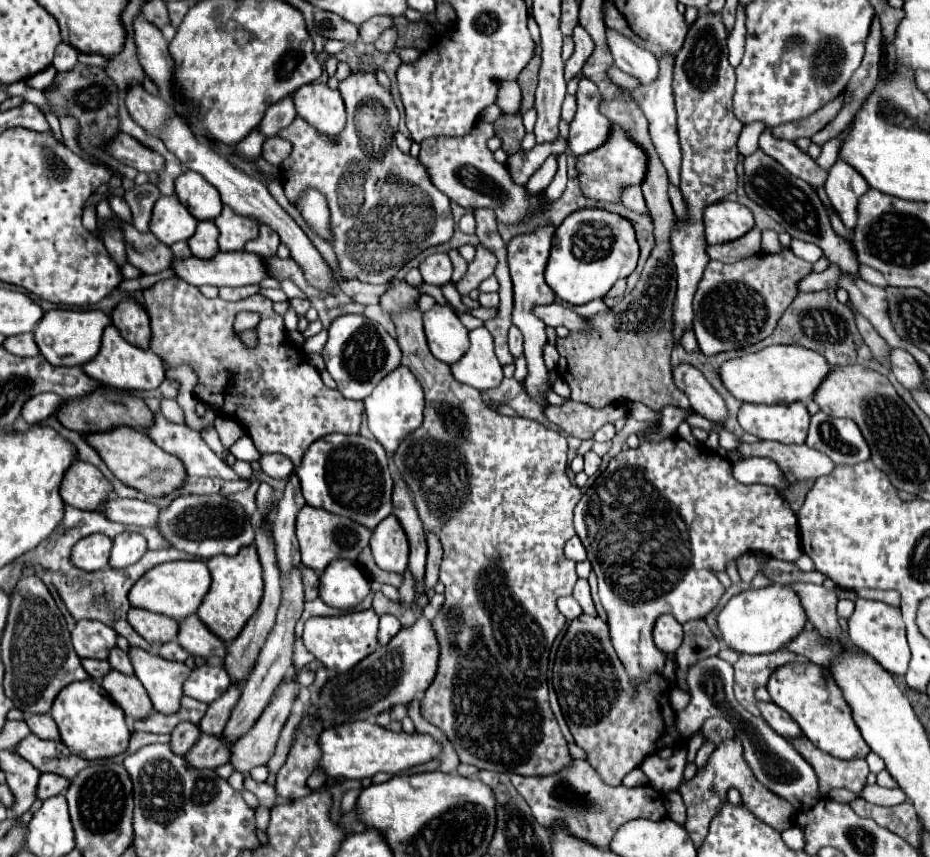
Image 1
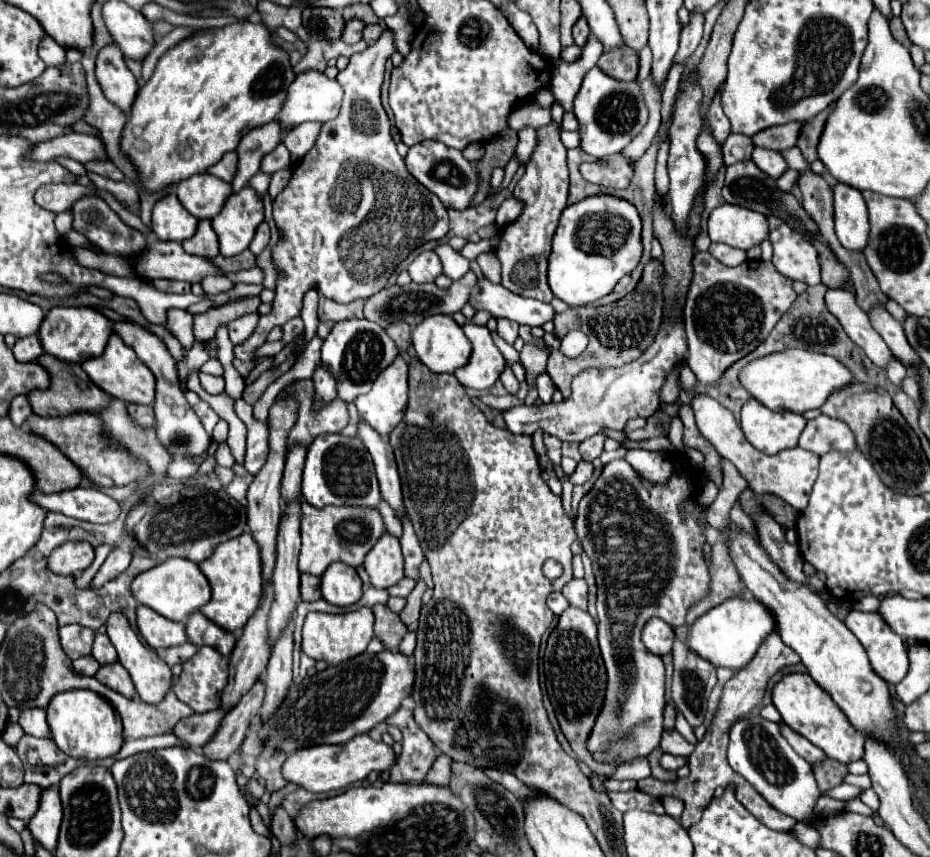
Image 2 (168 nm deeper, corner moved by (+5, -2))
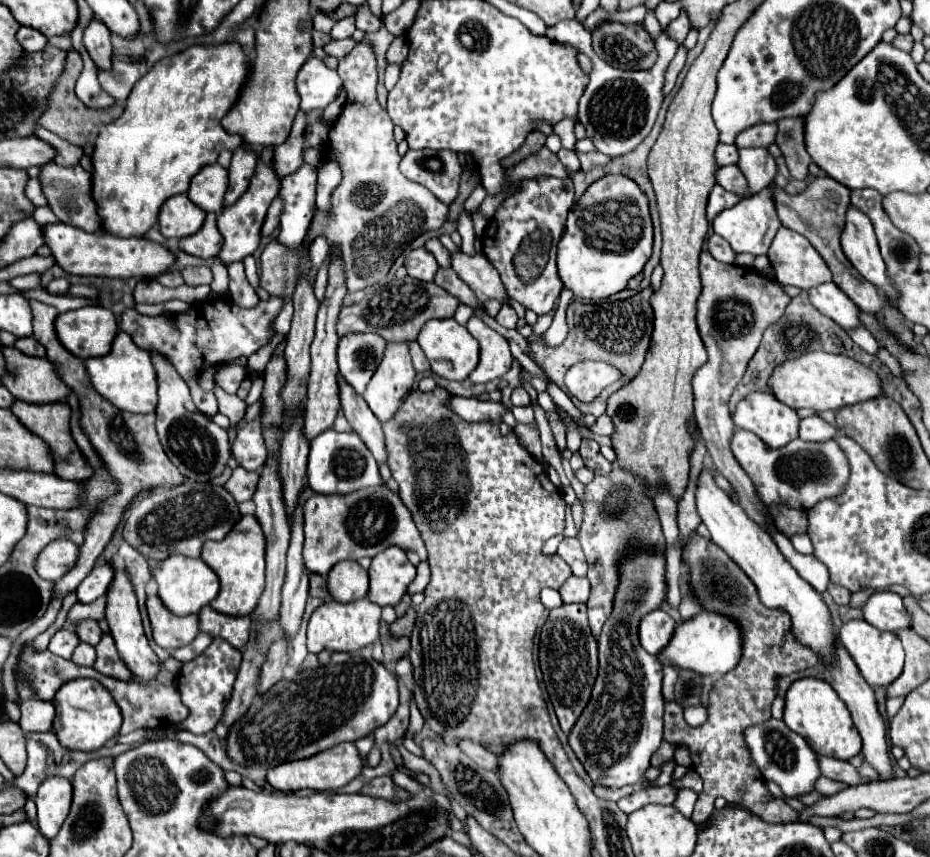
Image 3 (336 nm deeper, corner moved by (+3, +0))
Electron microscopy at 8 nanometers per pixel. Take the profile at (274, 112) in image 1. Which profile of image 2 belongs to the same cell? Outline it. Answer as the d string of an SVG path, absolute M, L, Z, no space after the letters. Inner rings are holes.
M276 121L254 127L250 133L246 133L242 137L242 141L236 149L240 169L238 169L238 177L234 177L234 181L232 181L234 191L240 191L246 185L246 181L258 173L260 159L266 153L270 153L272 149L276 149L276 145L280 141L282 141L282 129L280 129L280 125L276 125Z

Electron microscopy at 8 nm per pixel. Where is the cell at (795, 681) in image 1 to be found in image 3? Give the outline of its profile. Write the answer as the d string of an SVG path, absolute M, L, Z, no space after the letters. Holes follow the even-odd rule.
M804 677L790 685L786 693L786 709L784 709L784 723L802 735L806 743L824 757L834 757L848 761L850 757L858 755L862 749L862 739L852 723L850 711L844 701L836 695L836 691L818 677Z

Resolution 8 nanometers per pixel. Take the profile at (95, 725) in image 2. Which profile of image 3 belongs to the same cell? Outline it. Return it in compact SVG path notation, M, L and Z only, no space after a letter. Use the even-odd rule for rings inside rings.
M76 679L64 683L56 697L52 699L52 703L56 707L54 733L60 739L60 743L68 749L96 751L102 745L106 745L106 741L114 739L122 725L120 707L116 705L114 697L100 681L94 679Z

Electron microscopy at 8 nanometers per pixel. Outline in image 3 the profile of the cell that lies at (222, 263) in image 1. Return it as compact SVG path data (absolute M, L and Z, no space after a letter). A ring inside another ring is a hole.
M66 223L42 225L44 245L50 247L50 255L56 265L70 275L80 277L156 277L174 263L174 255L164 247L148 239L122 239L104 233L86 233Z

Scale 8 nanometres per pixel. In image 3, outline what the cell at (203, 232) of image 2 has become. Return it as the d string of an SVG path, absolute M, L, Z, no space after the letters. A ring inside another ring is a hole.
M208 213L204 225L200 227L200 231L196 231L190 237L180 239L178 247L184 253L200 257L200 259L216 257L220 247L222 247L222 235L220 235L220 231L216 227L216 213Z

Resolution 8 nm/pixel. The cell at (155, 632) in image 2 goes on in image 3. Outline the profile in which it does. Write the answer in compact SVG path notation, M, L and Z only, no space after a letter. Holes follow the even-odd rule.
M158 595L146 599L154 641L164 649L178 649L188 645L198 635L198 615L178 617L170 613Z

